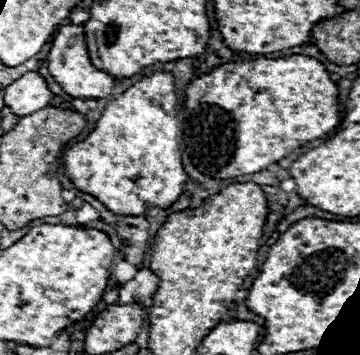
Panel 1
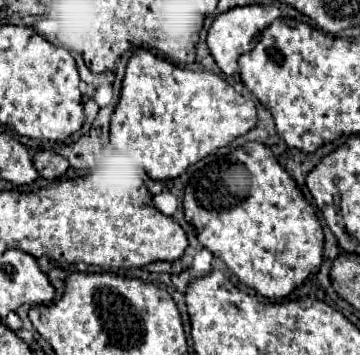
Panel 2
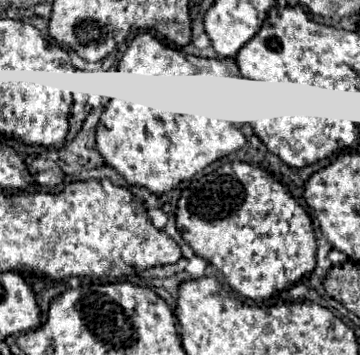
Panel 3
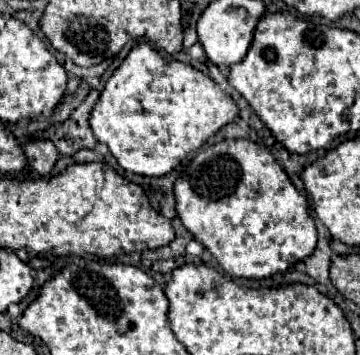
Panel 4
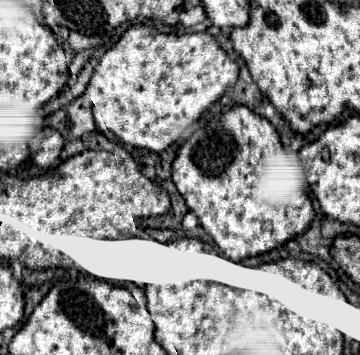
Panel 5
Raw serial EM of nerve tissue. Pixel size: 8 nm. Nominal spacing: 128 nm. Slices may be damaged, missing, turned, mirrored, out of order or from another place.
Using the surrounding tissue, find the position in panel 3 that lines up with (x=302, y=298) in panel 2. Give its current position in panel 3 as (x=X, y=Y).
(x=300, y=306)

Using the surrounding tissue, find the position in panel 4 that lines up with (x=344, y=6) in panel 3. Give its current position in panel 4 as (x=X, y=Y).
(x=343, y=12)

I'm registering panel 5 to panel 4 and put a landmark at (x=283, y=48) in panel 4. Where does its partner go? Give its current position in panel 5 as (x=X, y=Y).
(x=287, y=22)

